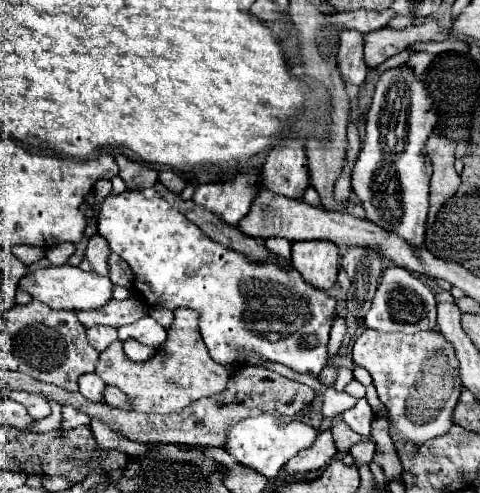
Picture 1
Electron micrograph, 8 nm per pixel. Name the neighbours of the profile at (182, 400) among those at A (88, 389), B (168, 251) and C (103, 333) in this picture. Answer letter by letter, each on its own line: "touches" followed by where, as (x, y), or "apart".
A: touches (100, 377)
B: touches (202, 337)
C: touches (107, 346)

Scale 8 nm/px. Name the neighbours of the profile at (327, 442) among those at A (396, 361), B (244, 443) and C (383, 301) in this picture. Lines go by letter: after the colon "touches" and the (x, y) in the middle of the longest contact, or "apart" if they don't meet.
A: apart
B: touches (298, 453)
C: apart

